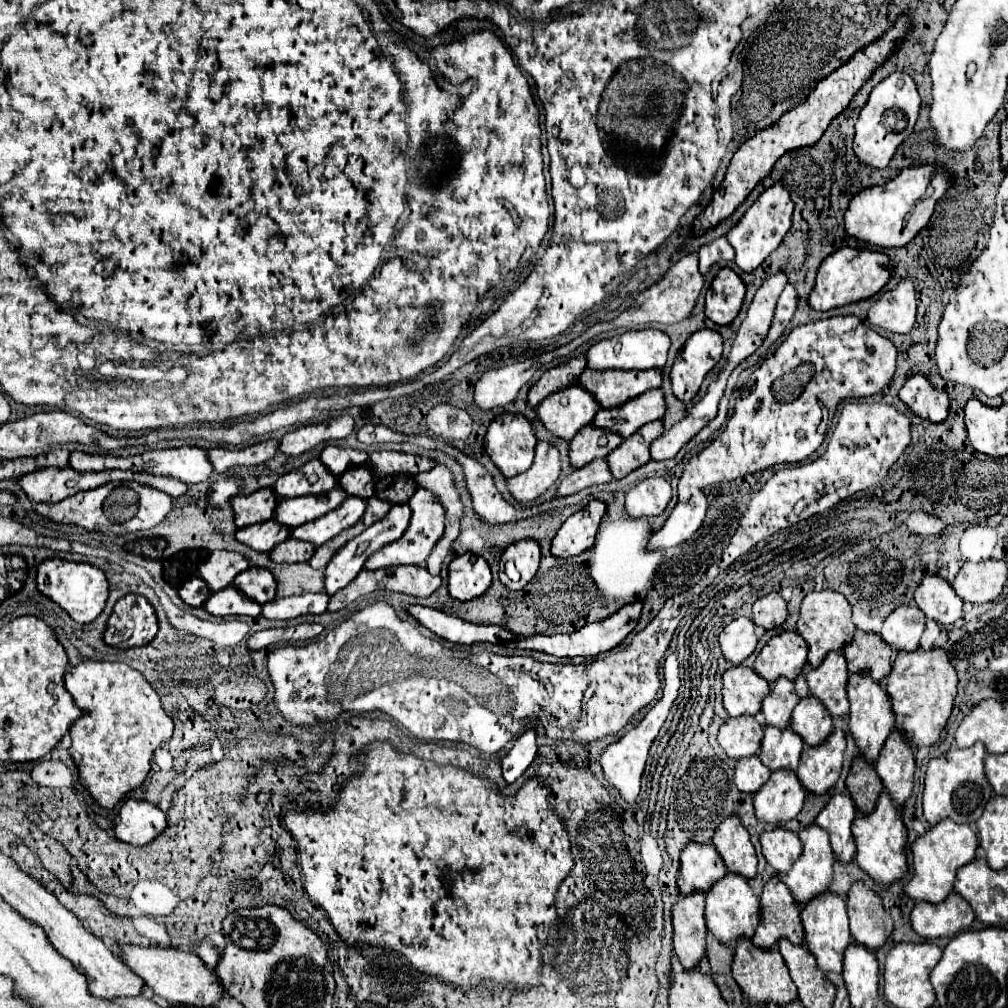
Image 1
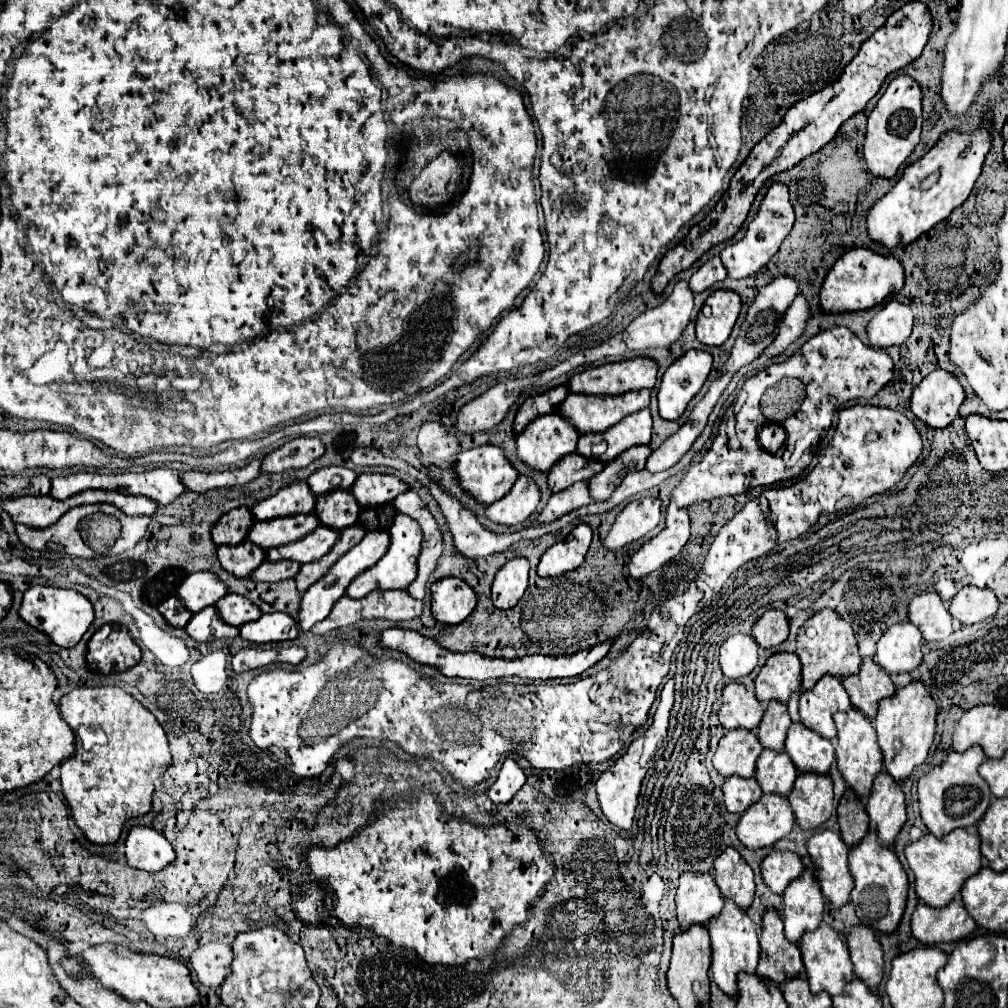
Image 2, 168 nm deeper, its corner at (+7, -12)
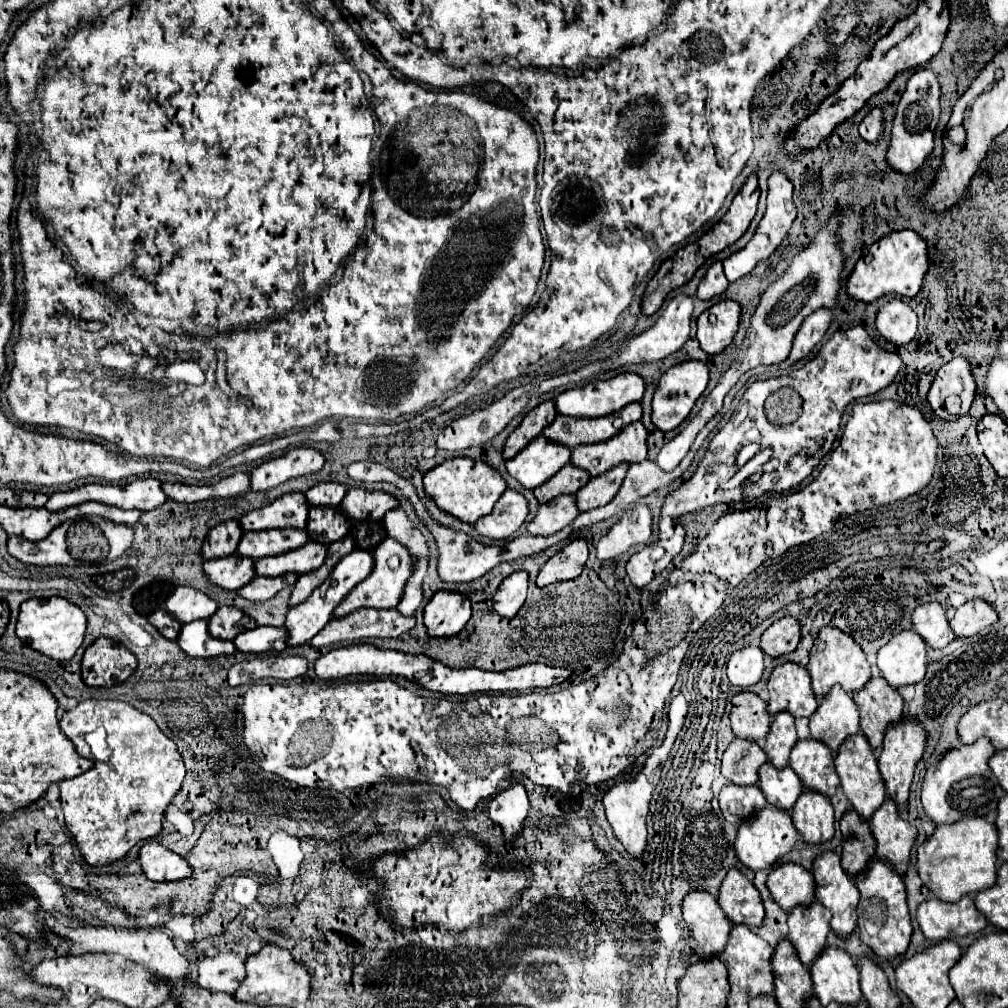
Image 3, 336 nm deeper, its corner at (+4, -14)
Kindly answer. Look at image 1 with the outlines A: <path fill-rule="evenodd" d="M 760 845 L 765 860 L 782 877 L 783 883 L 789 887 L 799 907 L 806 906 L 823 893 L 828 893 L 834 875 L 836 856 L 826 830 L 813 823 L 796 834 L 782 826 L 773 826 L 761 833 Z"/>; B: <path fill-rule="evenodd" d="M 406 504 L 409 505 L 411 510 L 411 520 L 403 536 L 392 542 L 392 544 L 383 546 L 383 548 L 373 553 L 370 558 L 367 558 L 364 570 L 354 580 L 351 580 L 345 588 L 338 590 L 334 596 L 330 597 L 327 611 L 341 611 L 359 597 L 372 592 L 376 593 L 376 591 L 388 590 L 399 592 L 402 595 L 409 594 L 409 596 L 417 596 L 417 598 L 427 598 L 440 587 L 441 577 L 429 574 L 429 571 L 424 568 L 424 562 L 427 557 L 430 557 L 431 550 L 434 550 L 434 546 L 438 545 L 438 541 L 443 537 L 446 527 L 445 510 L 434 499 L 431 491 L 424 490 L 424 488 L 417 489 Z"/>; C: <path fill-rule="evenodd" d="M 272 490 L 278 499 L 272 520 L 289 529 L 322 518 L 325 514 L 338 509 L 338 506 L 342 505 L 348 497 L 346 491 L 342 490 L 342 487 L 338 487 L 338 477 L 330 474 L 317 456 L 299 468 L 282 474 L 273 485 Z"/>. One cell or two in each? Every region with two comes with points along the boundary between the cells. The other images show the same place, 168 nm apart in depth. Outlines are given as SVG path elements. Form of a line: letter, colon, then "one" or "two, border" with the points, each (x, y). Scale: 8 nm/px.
A: two, border (798, 834), (801, 852), (793, 865), (781, 876)
B: two, border (423, 565), (389, 565), (378, 569), (364, 570)
C: two, border (337, 487), (329, 489), (324, 493), (278, 499)

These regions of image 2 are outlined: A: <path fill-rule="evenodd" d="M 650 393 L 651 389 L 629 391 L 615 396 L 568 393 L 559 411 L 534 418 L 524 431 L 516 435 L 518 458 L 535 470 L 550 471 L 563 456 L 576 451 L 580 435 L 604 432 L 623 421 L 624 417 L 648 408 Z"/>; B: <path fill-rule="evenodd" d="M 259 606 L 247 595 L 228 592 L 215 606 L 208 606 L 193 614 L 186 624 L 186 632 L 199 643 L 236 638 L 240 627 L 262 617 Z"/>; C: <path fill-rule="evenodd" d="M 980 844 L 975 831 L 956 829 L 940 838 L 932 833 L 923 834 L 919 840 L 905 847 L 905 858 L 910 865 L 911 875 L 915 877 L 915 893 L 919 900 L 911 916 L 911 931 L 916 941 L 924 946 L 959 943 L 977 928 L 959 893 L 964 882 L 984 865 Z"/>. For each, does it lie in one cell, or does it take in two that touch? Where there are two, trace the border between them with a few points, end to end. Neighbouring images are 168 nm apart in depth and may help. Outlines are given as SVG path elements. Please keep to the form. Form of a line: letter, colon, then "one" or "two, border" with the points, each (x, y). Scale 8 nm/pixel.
A: two, border (559, 410), (570, 422), (581, 434)
B: two, border (215, 606), (217, 613), (224, 621), (239, 627)
C: two, border (958, 895), (946, 905), (938, 908), (932, 908), (923, 902), (919, 903)

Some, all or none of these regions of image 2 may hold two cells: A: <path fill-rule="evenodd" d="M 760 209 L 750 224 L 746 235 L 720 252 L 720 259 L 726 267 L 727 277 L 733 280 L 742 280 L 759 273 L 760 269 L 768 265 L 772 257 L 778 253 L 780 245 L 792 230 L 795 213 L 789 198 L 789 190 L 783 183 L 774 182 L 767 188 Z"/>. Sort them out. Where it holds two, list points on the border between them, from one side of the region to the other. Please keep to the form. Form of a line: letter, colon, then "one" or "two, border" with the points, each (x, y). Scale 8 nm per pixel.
A: one

